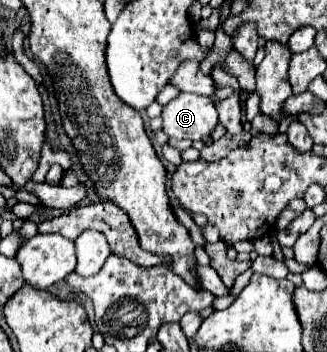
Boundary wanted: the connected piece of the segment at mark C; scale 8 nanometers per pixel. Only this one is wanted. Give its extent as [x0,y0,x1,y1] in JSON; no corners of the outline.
[163,93,217,141]

